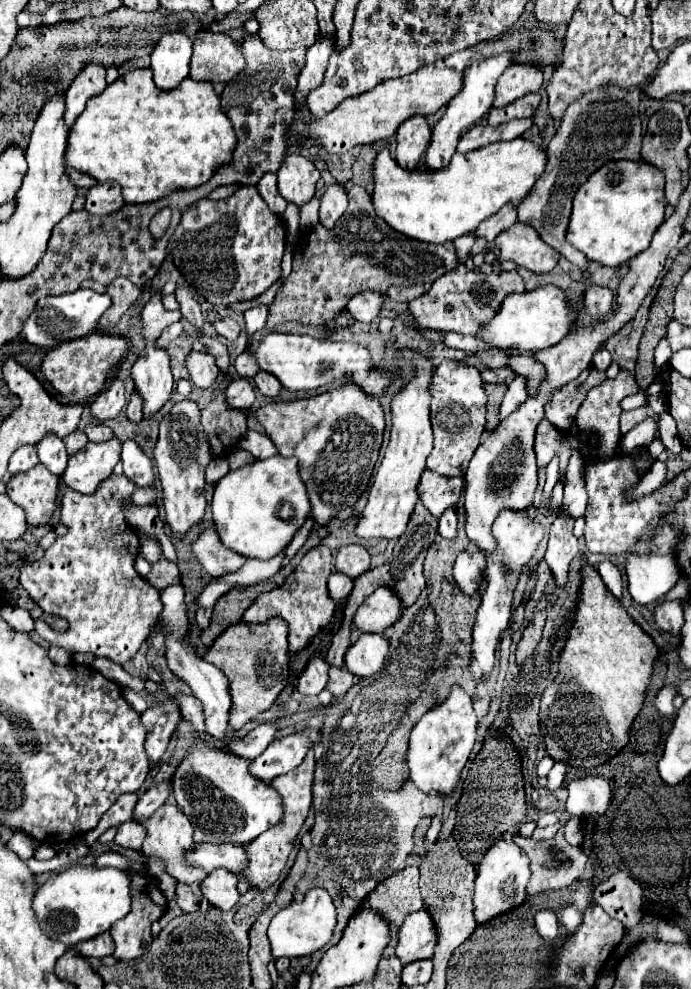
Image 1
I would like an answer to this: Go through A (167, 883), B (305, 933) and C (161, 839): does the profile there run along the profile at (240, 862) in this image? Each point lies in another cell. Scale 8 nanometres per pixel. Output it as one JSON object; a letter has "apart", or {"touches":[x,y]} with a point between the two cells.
{"A":"apart","B":"apart","C":{"touches":[192,862]}}

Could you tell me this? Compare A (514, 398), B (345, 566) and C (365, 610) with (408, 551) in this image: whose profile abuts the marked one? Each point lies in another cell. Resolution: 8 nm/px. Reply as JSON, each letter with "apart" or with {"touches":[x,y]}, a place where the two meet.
{"A":"apart","B":{"touches":[362,574]},"C":{"touches":[392,591]}}

